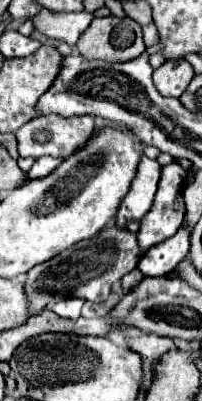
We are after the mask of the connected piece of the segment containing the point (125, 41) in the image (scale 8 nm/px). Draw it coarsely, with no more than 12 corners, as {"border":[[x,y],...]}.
{"border":[[92,20],[76,50],[88,60],[128,62],[146,46],[140,24]]}

